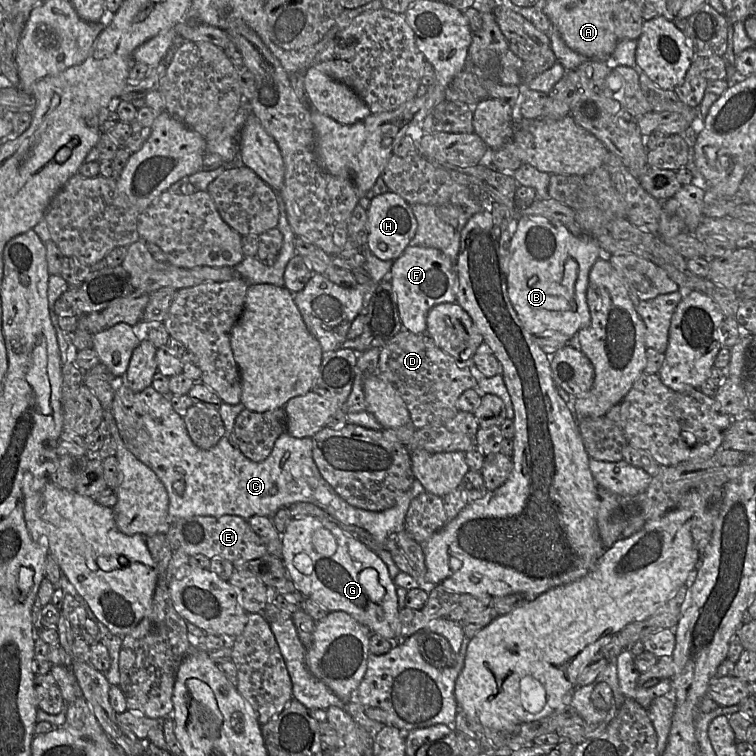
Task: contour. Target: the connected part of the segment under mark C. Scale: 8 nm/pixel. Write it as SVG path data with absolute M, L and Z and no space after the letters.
M115 378L109 383L115 390L111 412L125 447L139 461L153 470L166 488L169 499L168 524L193 516L235 515L248 520L256 515L272 516L281 508L289 508L298 502L307 502L323 509L343 524L366 530L377 542L385 543L389 536L395 536L405 530L405 518L411 500L425 492L421 483L415 479L404 497L392 508L375 512L353 507L345 502L321 476L313 459L312 438L295 438L284 432L276 440L267 459L259 463L245 457L239 448L234 448L229 443L228 437L225 436L213 448L202 450L191 440L184 419L174 410L169 395L158 393L152 385L141 392L134 392L125 384L124 378Z

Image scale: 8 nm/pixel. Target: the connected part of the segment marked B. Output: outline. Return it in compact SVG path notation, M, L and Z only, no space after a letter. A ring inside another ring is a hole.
M523 216L517 221L503 273L510 302L532 335L553 331L572 337L590 325L586 299L589 272L604 254L592 238L574 236L559 221L543 216Z

